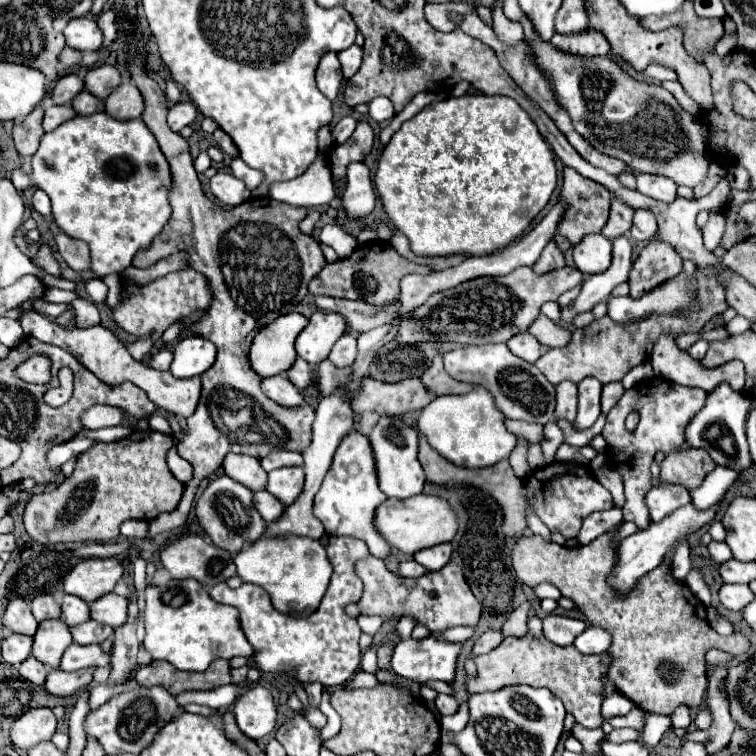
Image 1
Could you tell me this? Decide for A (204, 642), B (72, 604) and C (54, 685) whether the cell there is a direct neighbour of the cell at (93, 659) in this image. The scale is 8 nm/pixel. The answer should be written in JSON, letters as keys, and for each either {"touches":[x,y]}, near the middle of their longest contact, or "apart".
{"A":"apart","B":"apart","C":{"touches":[77,670]}}

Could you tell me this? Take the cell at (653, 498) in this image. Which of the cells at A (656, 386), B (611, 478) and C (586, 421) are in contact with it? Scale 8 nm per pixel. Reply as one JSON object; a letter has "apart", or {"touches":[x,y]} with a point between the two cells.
{"A":{"touches":[646,505]},"B":"apart","C":"apart"}

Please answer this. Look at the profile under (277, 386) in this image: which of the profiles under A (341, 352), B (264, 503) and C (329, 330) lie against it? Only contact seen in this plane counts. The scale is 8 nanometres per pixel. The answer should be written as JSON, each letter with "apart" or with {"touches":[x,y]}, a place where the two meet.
{"A":"apart","B":"apart","C":"apart"}

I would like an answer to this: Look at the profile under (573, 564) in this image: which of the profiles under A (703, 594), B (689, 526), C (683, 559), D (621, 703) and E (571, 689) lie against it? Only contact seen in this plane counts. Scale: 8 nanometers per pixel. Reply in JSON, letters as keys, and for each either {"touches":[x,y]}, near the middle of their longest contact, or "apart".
{"A":{"touches":[695,595]},"B":{"touches":[637,580]},"C":{"touches":[673,576]},"D":{"touches":[626,697]},"E":{"touches":[609,662]}}

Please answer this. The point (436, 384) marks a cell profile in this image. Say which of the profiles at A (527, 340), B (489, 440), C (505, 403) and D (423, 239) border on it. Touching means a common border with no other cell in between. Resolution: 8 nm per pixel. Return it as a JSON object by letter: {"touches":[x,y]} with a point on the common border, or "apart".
{"A":"apart","B":{"touches":[455,394]},"C":{"touches":[450,375]},"D":"apart"}

